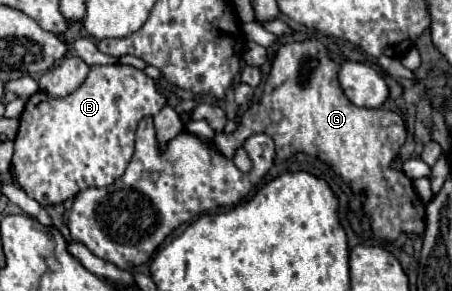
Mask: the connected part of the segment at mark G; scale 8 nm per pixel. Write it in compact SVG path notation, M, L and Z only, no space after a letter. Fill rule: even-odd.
M319 40L283 44L271 62L271 70L287 70L287 78L285 78L285 74L269 74L267 76L261 100L249 106L249 110L241 116L237 130L231 132L229 136L221 136L221 134L215 136L215 146L221 150L221 154L231 158L235 148L241 146L251 134L263 132L263 134L273 138L279 158L285 160L295 152L305 152L305 154L317 156L323 162L331 164L331 168L353 190L365 190L367 192L365 212L371 218L373 232L377 234L377 238L395 240L401 232L423 234L425 232L425 204L421 202L419 196L415 200L417 192L415 192L413 184L399 184L399 180L401 180L399 172L389 168L391 162L395 160L395 156L399 154L399 148L405 144L405 138L407 138L403 118L399 114L387 112L383 108L367 110L367 108L357 108L355 104L351 104L349 98L345 96L345 92L341 92L341 84L337 84L339 64L335 64L329 50Z

